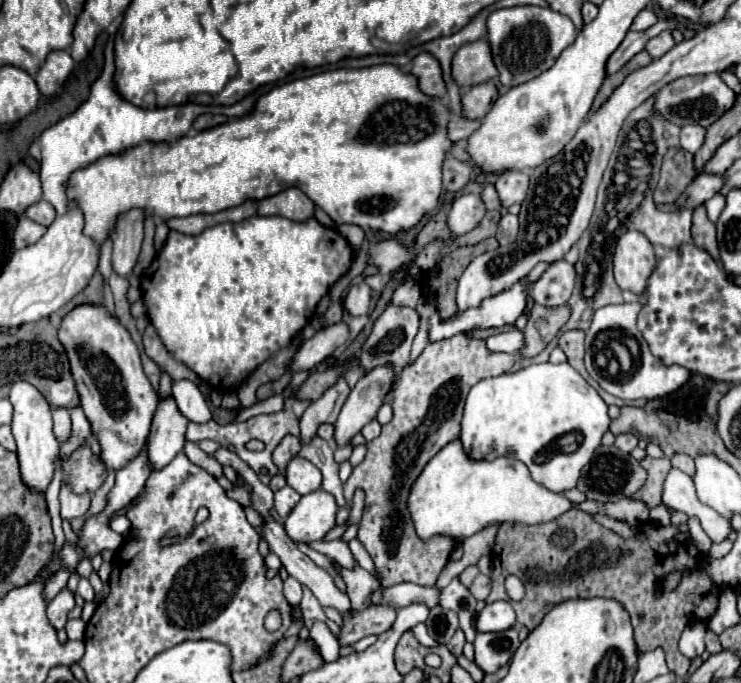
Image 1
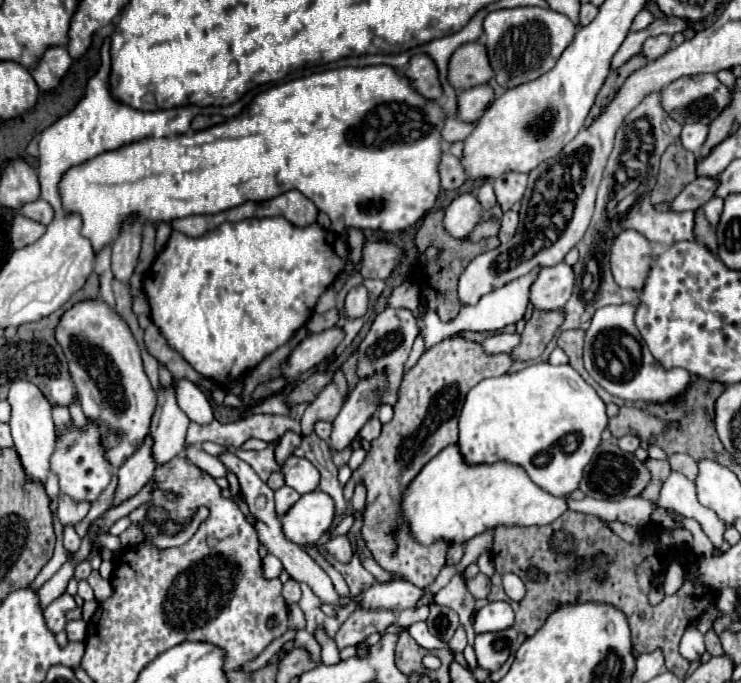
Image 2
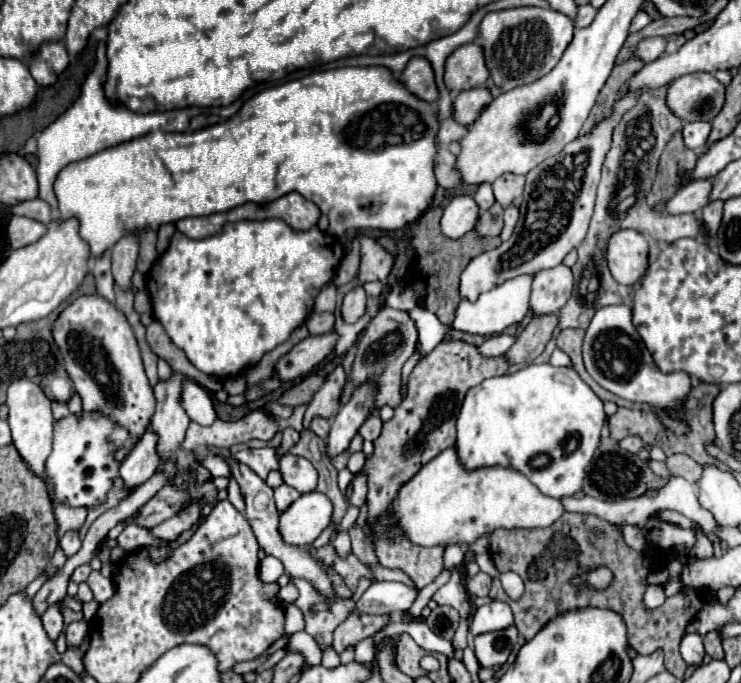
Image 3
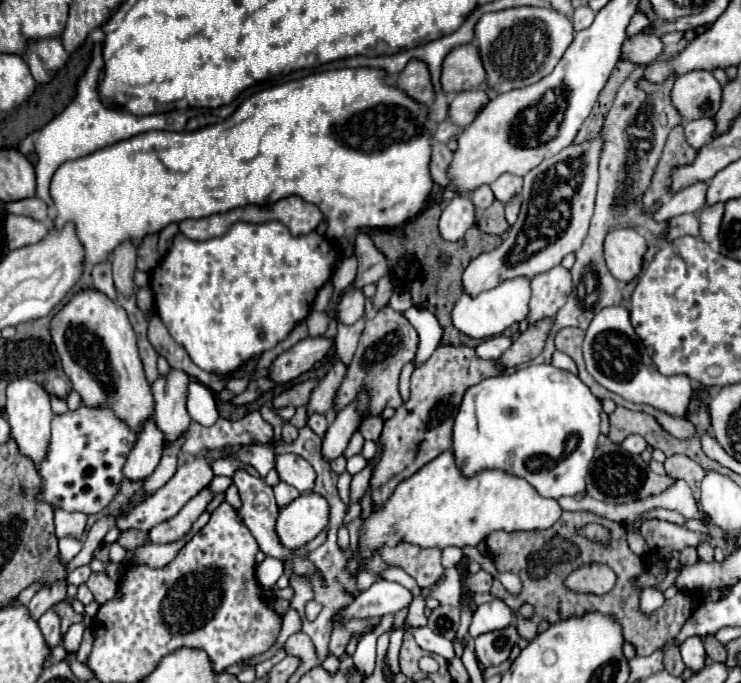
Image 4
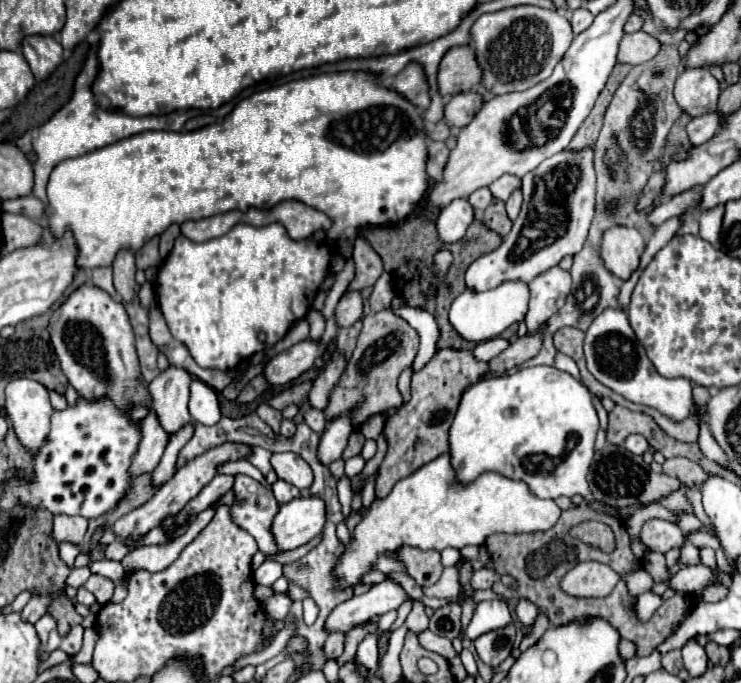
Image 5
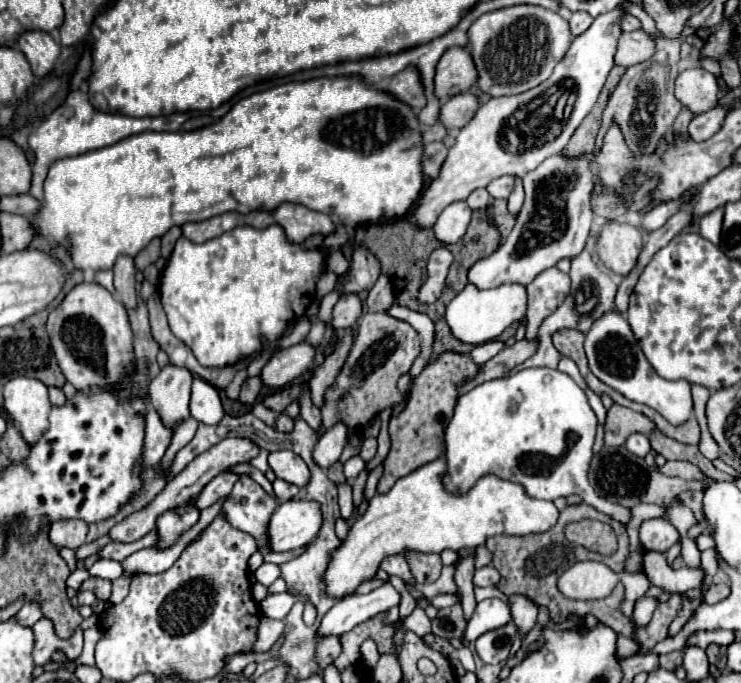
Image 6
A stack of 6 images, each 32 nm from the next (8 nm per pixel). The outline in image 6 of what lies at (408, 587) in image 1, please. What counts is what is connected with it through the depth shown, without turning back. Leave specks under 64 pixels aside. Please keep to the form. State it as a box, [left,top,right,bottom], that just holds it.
[316,584,400,638]

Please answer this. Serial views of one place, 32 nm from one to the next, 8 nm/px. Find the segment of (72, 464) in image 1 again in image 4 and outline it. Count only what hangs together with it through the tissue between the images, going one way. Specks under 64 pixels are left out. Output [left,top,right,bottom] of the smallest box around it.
[36,406,138,516]

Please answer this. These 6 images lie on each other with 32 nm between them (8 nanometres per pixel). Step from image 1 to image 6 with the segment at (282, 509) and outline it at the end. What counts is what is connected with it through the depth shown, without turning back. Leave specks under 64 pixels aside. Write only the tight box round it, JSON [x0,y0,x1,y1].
[272,478,300,502]

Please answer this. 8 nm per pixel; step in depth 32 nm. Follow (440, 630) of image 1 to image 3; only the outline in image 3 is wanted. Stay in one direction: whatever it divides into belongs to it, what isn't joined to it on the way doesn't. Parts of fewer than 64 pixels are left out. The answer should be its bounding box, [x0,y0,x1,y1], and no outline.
[426,606,460,640]

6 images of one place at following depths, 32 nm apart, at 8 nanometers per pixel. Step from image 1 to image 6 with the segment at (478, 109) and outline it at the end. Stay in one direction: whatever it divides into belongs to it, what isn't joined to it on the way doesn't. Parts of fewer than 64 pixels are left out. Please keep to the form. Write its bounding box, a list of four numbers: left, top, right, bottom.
[438,94,478,130]

